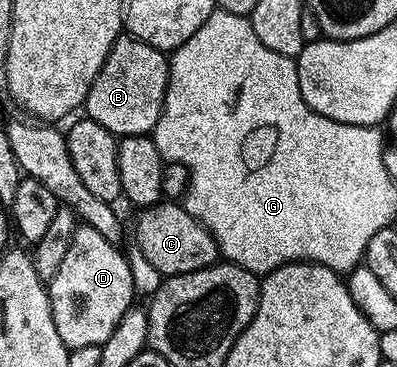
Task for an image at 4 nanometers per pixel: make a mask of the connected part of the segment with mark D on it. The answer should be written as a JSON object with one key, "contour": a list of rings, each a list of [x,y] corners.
{"contour":[[[87,225],[77,226],[74,237],[70,241],[70,249],[66,249],[66,258],[62,260],[62,269],[47,284],[54,325],[58,329],[58,337],[70,349],[82,345],[101,345],[114,333],[118,321],[133,306],[134,292],[131,279],[131,267],[125,252],[117,244],[106,241],[106,237]]]}

